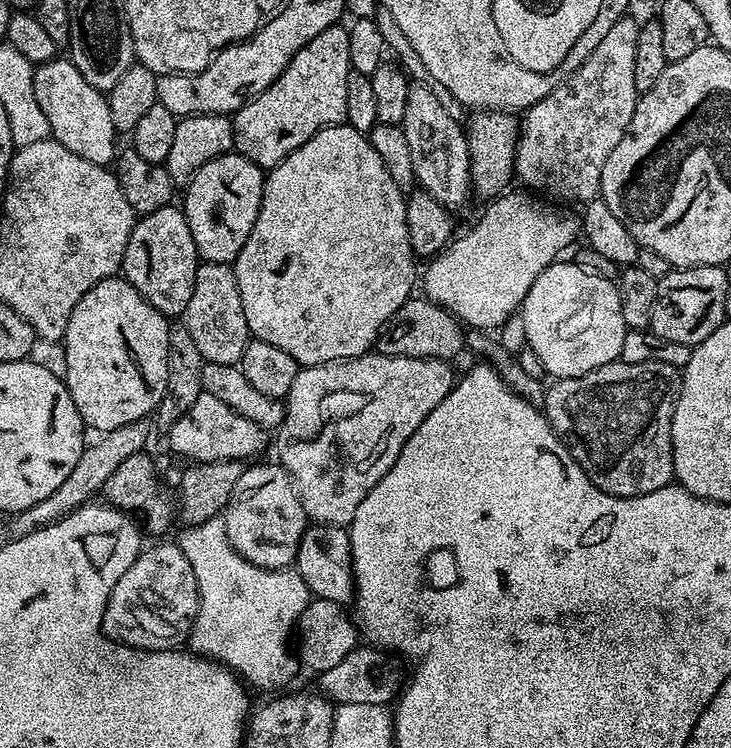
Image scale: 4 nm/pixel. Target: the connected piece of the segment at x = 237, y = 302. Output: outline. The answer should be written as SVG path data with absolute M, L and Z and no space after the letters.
M197 263L194 294L190 294L190 306L186 306L182 323L188 329L190 338L194 338L205 362L239 365L250 333L246 326L246 314L242 310L242 294L238 290L236 269L232 264Z

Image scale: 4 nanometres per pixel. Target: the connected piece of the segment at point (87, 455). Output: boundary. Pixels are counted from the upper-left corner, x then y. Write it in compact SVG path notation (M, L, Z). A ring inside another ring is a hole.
M144 422L127 424L118 430L103 433L97 444L89 443L84 449L82 458L78 458L78 466L74 466L74 470L70 470L66 482L62 482L62 486L58 486L58 490L54 490L54 494L50 494L50 498L42 498L42 502L38 502L38 506L30 506L26 510L15 513L9 519L12 521L8 524L9 533L7 535L12 538L25 536L34 530L43 528L45 524L53 524L63 516L70 515L81 504L89 503L95 497L92 495L95 492L97 495L103 489L106 478L110 478L110 474L114 474L114 470L118 470L118 466L122 466L122 462L126 462L126 458L130 458L130 454L145 451L144 443L148 440L146 425L147 423Z

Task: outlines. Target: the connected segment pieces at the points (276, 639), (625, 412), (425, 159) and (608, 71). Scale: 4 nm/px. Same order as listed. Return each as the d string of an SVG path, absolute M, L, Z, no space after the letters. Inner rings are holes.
M223 517L207 519L183 530L178 543L193 567L199 590L198 614L189 632L189 649L195 655L223 664L250 686L279 691L300 671L299 659L290 652L287 642L302 610L312 599L306 582L294 568L269 569L246 562L233 549Z
M618 359L606 366L598 366L598 370L590 370L590 374L552 382L544 396L542 411L578 466L582 466L582 470L590 478L590 482L598 486L598 490L618 498L645 496L654 490L662 490L662 486L671 484L674 480L670 430L674 406L680 393L681 375L681 369L666 366L666 362L627 364Z
M416 82L408 95L402 127L410 146L410 162L414 162L416 184L449 210L462 207L473 195L465 125L446 114L446 106L430 94L427 83Z
M621 16L578 70L572 72L546 98L525 111L519 142L516 144L515 173L527 185L527 189L566 204L585 204L599 195L606 159L627 132L640 97L634 86L640 24L631 16Z

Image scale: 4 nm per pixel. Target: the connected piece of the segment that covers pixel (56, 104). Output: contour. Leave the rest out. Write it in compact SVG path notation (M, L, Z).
M71 59L47 60L44 64L35 65L35 69L34 98L38 98L38 106L42 114L46 114L46 122L50 122L51 139L78 154L78 158L86 158L86 162L111 165L118 155L118 133L110 118L107 95L90 86L90 82L86 82L86 78L82 78L72 65Z

